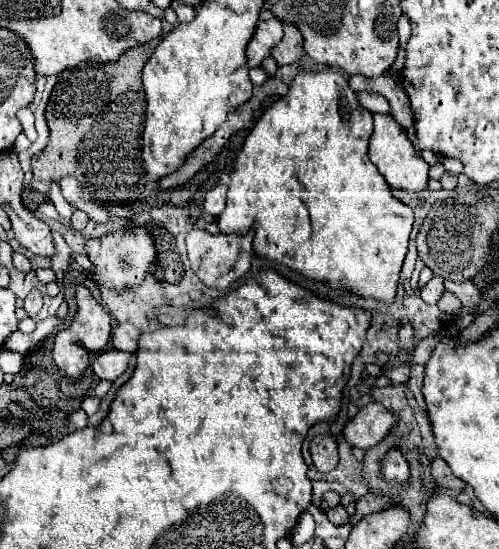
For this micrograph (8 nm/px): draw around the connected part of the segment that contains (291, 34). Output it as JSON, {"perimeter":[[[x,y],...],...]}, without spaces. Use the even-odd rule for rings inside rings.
{"perimeter":[[[284,22],[284,38],[282,42],[272,50],[272,56],[280,66],[294,64],[304,56],[304,38],[300,30],[292,22]]]}

